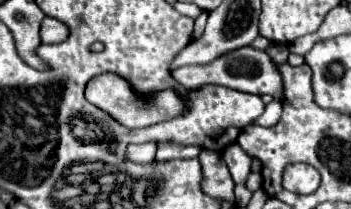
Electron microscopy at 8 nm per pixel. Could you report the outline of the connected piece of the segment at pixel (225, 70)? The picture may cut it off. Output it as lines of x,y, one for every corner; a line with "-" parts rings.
242,46
236,48
228,54
218,56
210,64
192,64
192,66
180,66
174,70
174,78
188,90
200,88
204,84
218,84
226,86
238,92
248,92
248,94
270,94
272,98
282,98
284,86
282,86
282,74
268,56
266,50
256,50
252,46

